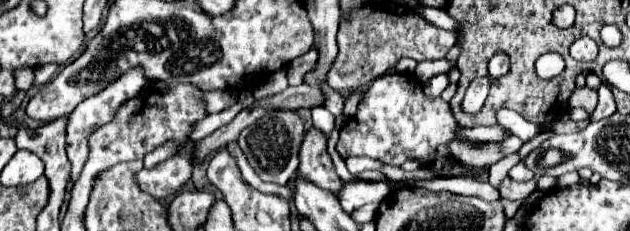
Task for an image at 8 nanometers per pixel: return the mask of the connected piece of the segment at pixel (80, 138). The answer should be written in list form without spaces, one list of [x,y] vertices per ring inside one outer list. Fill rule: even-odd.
[[[128,70],[128,74],[124,74],[122,78],[116,78],[116,82],[110,82],[108,88],[100,90],[100,94],[94,94],[92,98],[86,98],[84,102],[80,102],[80,106],[76,106],[76,110],[70,114],[70,120],[68,120],[68,128],[66,128],[66,152],[68,152],[68,158],[70,158],[70,164],[72,164],[72,170],[70,170],[70,180],[74,182],[78,176],[80,176],[80,170],[88,158],[88,136],[100,128],[102,124],[110,122],[112,120],[112,114],[114,110],[128,98],[140,94],[144,88],[148,86],[148,80],[144,78],[144,70]]]

